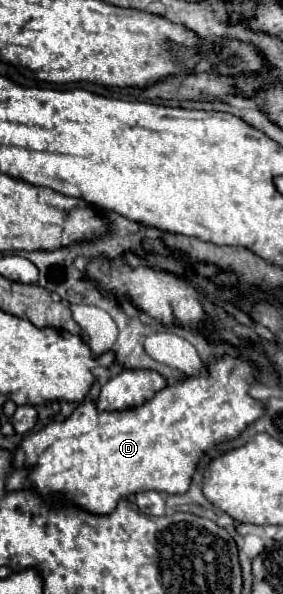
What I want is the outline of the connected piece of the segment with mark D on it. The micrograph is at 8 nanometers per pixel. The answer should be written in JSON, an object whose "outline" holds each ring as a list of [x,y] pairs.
{"outline":[[[223,355],[209,361],[205,375],[185,377],[175,385],[167,385],[141,407],[99,413],[93,403],[83,403],[65,421],[49,423],[35,435],[25,437],[19,449],[25,453],[27,467],[31,467],[33,485],[45,499],[63,497],[85,511],[107,515],[117,507],[119,499],[131,493],[149,489],[187,493],[201,457],[215,445],[237,439],[247,425],[265,415],[265,405],[249,395],[253,385],[257,385],[257,367],[247,357]]]}

